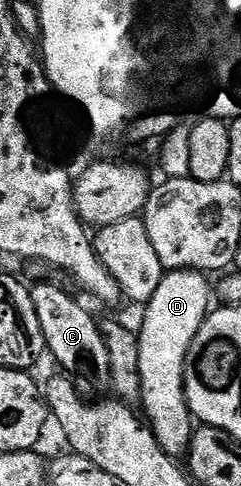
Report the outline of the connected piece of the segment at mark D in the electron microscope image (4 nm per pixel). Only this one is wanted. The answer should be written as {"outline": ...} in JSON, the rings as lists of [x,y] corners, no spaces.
{"outline":[[[173,269],[164,272],[161,287],[145,303],[139,338],[139,388],[142,416],[151,426],[157,443],[170,457],[183,459],[191,448],[193,418],[185,395],[185,367],[189,347],[212,308],[213,285],[197,269]]]}

